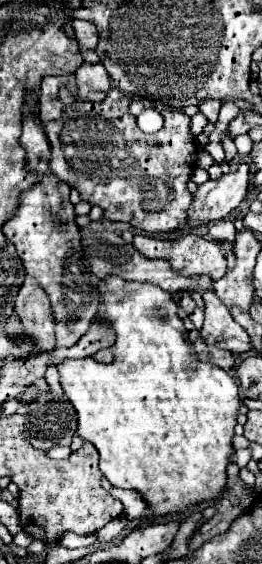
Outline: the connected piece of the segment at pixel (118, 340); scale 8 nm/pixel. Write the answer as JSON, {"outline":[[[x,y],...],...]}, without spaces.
{"outline":[[[121,277],[101,281],[97,325],[113,327],[113,363],[99,363],[93,357],[63,359],[57,369],[61,387],[77,411],[77,433],[99,451],[99,469],[113,487],[137,489],[143,493],[153,515],[181,513],[189,505],[215,499],[227,483],[225,467],[233,453],[231,439],[239,415],[239,387],[235,379],[217,365],[201,363],[185,337],[183,321],[177,315],[171,293],[155,285],[139,285]]]}

